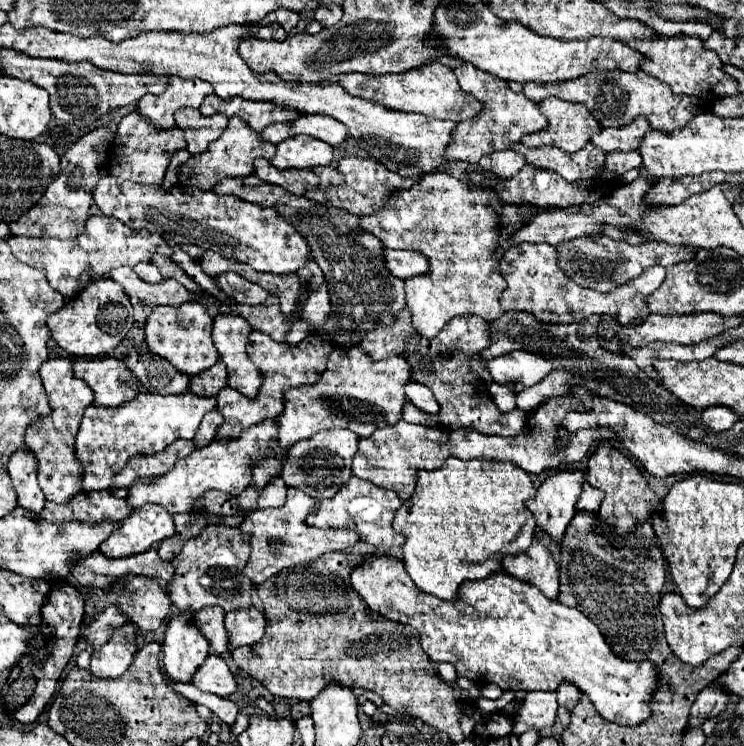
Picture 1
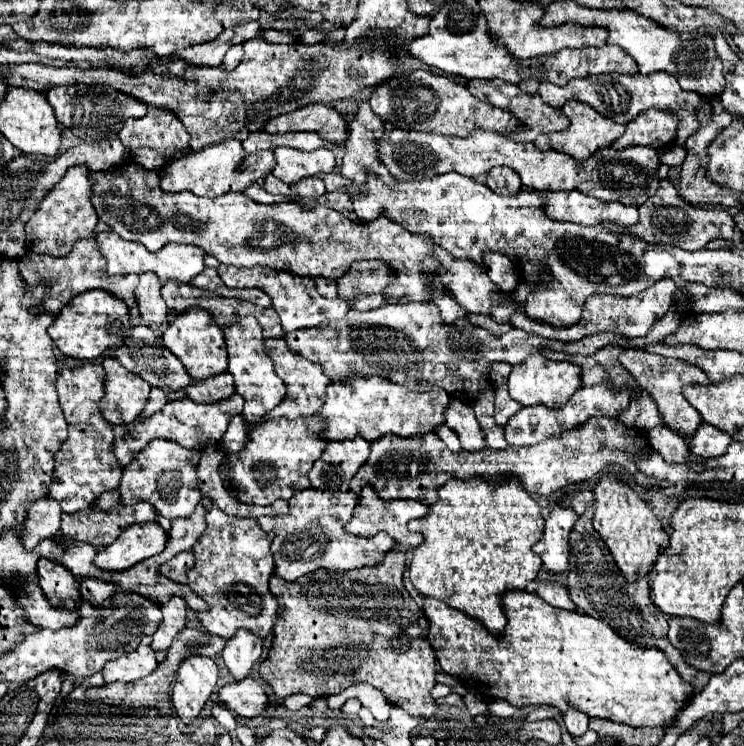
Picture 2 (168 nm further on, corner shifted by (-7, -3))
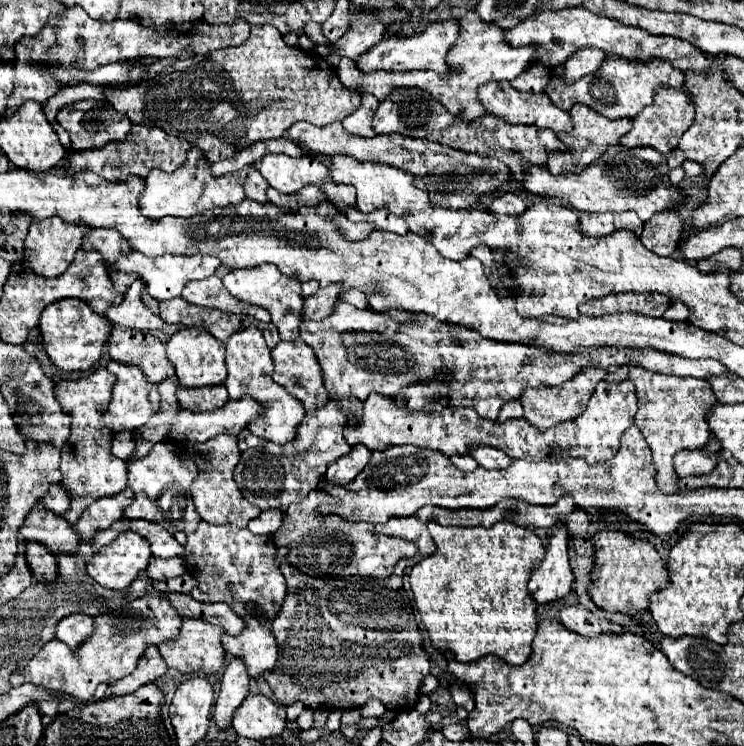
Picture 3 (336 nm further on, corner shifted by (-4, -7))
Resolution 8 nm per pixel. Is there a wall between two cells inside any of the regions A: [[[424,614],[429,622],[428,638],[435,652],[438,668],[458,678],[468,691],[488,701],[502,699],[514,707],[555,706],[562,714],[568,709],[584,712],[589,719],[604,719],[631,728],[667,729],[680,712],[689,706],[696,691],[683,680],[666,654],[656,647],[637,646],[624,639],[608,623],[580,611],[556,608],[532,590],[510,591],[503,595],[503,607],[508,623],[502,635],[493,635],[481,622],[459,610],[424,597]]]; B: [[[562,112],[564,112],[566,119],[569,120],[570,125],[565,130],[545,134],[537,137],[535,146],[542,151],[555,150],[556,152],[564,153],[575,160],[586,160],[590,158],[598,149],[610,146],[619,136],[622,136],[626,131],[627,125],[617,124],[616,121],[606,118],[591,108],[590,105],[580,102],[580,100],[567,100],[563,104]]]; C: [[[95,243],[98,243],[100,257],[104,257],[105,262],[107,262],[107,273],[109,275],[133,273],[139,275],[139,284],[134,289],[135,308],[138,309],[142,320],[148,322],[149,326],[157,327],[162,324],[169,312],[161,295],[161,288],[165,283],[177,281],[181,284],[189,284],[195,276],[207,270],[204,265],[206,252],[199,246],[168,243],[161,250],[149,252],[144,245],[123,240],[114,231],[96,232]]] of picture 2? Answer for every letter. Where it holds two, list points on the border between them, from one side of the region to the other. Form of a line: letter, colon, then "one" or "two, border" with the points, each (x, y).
A: one
B: one
C: two, border (138, 274), (150, 271), (158, 278), (162, 285)

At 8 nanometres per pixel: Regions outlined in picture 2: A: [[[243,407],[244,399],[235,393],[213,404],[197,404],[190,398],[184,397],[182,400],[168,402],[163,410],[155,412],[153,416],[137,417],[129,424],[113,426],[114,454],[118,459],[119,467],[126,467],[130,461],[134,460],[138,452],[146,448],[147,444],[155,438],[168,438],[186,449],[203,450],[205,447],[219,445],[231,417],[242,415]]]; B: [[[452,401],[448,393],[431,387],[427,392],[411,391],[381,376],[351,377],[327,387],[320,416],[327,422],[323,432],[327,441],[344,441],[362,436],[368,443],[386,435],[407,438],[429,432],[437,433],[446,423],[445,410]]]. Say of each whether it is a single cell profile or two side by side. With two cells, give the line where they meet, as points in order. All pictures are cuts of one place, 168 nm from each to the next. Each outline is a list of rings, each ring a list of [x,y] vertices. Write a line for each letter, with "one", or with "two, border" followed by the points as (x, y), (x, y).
A: one
B: one

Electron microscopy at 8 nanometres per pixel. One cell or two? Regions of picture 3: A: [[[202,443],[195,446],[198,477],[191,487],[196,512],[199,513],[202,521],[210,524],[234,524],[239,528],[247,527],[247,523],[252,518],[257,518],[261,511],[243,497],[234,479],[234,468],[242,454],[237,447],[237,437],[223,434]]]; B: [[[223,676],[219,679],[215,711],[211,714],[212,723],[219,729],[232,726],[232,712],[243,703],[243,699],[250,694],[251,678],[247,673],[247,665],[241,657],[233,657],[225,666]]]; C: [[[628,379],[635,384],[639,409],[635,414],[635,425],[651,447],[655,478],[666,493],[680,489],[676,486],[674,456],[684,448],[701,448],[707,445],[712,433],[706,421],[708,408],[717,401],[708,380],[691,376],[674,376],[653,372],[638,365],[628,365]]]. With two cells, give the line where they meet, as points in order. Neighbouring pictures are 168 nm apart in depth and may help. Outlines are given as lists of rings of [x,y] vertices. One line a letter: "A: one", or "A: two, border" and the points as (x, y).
A: one
B: one
C: one

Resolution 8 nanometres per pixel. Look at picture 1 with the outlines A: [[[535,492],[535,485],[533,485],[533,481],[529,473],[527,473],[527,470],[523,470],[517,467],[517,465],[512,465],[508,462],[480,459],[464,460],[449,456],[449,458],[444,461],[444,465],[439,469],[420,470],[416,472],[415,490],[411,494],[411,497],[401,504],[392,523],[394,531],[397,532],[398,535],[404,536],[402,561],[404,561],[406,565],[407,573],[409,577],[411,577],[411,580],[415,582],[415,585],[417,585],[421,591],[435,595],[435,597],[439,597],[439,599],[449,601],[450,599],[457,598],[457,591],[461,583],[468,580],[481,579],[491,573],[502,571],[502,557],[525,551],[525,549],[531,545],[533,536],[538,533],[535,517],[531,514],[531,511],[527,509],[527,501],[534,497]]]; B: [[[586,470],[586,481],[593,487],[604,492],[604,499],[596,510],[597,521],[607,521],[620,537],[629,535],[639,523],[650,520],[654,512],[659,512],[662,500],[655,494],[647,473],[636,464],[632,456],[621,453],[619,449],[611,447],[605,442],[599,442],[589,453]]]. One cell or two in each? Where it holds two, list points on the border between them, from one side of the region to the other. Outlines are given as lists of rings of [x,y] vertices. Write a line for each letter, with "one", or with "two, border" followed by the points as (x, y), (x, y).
A: one
B: one

